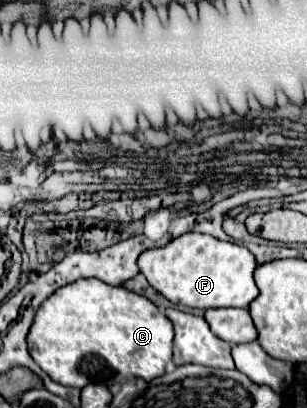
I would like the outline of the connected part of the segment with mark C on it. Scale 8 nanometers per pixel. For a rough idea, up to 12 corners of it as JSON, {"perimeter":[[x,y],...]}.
{"perimeter":[[96,278],[62,286],[28,334],[58,384],[158,378],[174,326]]}

